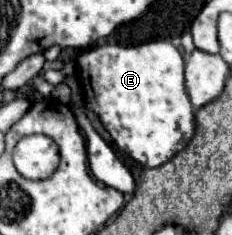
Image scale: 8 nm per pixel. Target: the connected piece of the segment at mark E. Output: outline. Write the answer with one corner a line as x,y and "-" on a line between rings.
170,41
134,47
100,45
78,55
86,109
94,111
114,145
136,163
154,169
170,161
194,135
194,109
184,87
184,59

